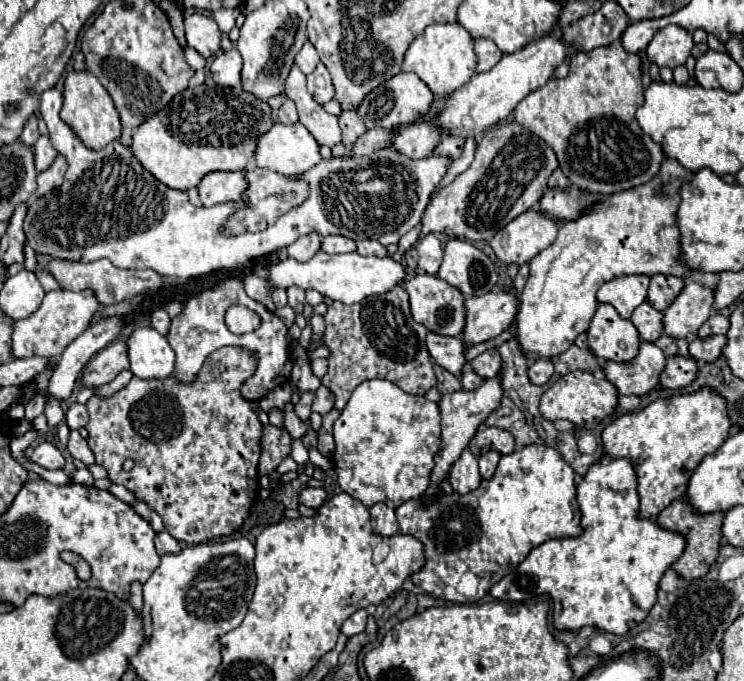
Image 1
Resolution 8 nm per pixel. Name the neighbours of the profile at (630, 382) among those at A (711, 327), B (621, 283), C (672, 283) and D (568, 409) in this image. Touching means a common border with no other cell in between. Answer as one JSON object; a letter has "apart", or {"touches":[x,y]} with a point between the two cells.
{"A":"apart","B":"apart","C":"apart","D":{"touches":[612,384]}}

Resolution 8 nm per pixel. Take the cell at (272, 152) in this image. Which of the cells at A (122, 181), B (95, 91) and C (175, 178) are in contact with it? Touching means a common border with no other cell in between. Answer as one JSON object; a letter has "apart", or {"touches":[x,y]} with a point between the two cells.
{"A":{"touches":[311,167]},"B":"apart","C":{"touches":[259,138]}}

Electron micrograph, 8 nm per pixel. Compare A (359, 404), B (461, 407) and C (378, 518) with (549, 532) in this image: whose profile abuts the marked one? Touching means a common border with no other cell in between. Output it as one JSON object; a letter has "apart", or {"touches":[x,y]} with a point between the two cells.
{"A":{"touches":[408,500]},"B":{"touches":[432,494]},"C":{"touches":[397,520]}}

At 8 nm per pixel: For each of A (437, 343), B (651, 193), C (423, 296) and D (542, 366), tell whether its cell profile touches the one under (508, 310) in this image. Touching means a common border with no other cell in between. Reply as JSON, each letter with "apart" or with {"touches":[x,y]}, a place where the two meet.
{"A":{"touches":[463,341]},"B":{"touches":[518,307]},"C":{"touches":[464,316]},"D":"apart"}

